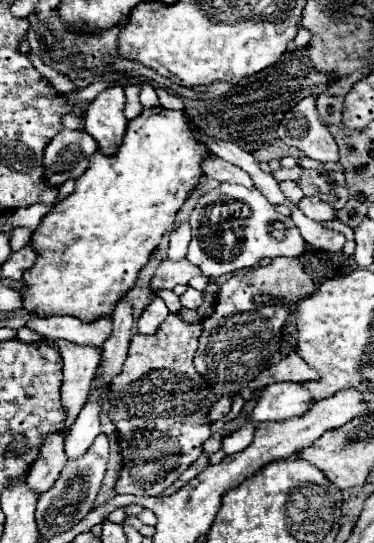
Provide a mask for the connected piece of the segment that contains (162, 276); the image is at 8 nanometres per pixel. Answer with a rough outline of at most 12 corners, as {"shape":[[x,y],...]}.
{"shape":[[166,259],[152,277],[152,291],[188,285],[200,267]]}

